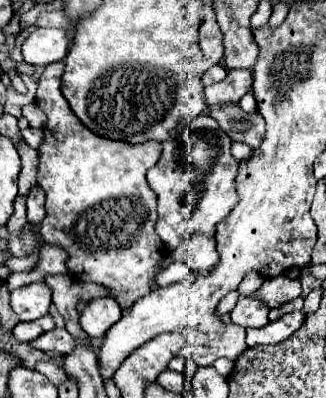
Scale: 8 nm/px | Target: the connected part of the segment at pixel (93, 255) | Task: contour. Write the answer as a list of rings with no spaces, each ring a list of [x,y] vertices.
[[[63,62],[45,66],[37,86],[37,106],[45,112],[45,142],[39,146],[39,172],[37,184],[43,188],[47,202],[47,216],[41,222],[41,238],[49,244],[57,244],[69,252],[69,272],[81,282],[95,282],[107,286],[117,296],[119,306],[131,308],[131,304],[151,292],[151,278],[165,258],[165,244],[155,232],[157,222],[157,196],[147,184],[145,172],[153,168],[161,154],[161,144],[147,140],[141,144],[127,144],[93,134],[71,112],[67,100],[61,94]]]

